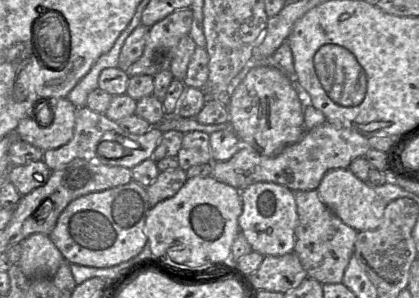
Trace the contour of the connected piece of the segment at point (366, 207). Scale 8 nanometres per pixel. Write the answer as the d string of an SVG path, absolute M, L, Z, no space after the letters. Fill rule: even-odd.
M349 168L328 171L316 189L321 201L346 225L357 232L374 230L383 221L386 204L372 187L358 179Z

